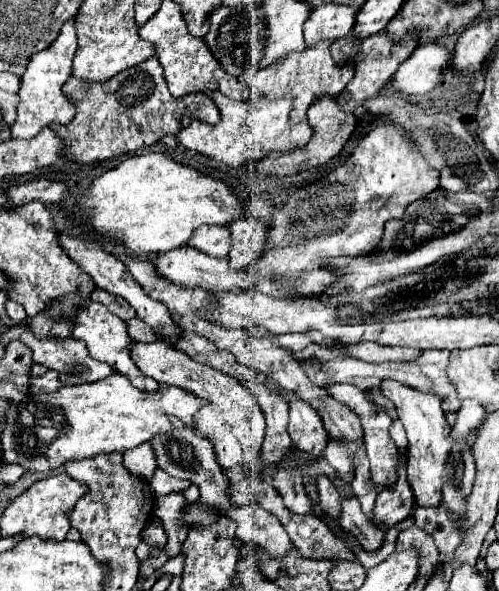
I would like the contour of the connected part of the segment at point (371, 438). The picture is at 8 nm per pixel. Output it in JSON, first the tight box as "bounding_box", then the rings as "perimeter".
{"bounding_box":[330,384,398,488],"perimeter":[[[338,384],[338,386],[332,386],[332,392],[330,396],[334,400],[338,400],[340,404],[346,404],[362,422],[362,428],[364,428],[364,442],[366,442],[366,450],[368,450],[368,458],[370,458],[370,474],[372,474],[372,482],[378,486],[378,488],[394,488],[396,480],[398,480],[398,474],[396,474],[396,466],[398,466],[398,456],[396,456],[396,446],[388,434],[388,428],[392,424],[392,420],[386,416],[386,412],[376,406],[374,402],[366,400],[366,392],[364,390],[358,390],[356,386],[350,386],[350,384]]]}

